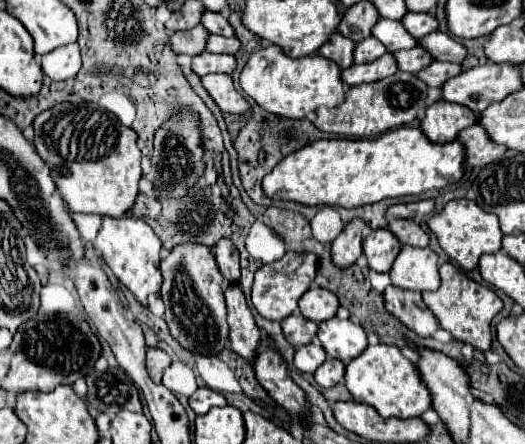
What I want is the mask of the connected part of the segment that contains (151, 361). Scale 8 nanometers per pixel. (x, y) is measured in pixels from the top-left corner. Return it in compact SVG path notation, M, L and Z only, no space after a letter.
M148 348L146 350L146 368L150 372L150 378L160 384L162 382L162 372L172 364L170 354L166 354L160 348Z

